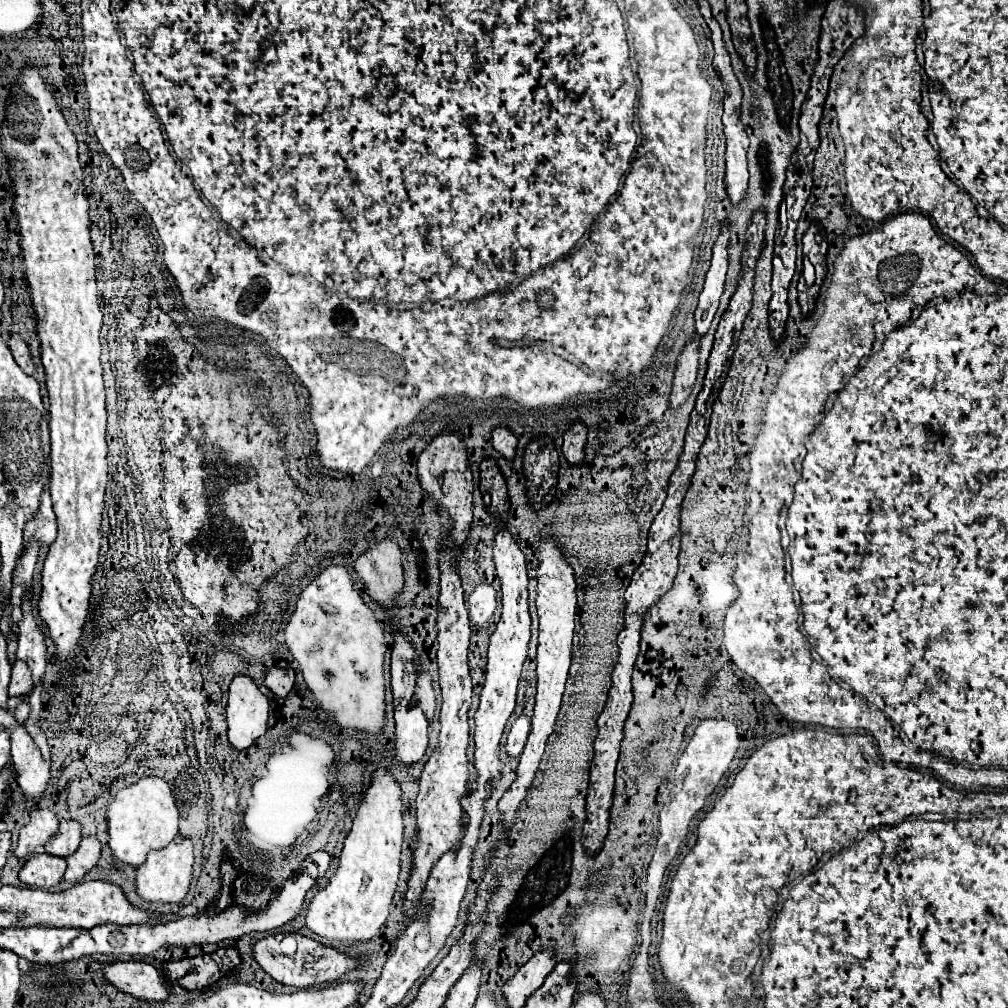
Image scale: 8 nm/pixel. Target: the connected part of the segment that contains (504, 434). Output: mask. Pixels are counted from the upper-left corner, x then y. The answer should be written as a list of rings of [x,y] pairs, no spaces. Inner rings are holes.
[[[498,426],[498,428],[492,430],[492,444],[494,444],[494,448],[506,460],[512,460],[514,458],[514,452],[516,452],[516,436],[506,426]]]

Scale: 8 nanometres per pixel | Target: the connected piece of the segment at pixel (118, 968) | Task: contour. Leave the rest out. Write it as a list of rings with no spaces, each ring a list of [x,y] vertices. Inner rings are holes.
[[[110,962],[100,964],[104,980],[110,982],[118,992],[132,994],[138,1000],[158,1002],[172,994],[172,988],[162,980],[162,972],[146,962]]]

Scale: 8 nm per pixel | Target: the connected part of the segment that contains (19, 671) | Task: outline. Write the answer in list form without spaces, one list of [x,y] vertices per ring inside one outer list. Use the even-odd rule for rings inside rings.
[[[16,660],[14,668],[12,668],[12,680],[10,680],[10,696],[22,696],[28,694],[32,690],[34,682],[32,682],[32,672],[28,668],[28,664],[24,664],[22,660]]]

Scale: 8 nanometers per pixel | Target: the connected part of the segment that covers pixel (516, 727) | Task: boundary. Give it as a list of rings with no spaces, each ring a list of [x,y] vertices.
[[[520,716],[514,720],[512,724],[512,730],[508,734],[508,742],[506,742],[506,750],[512,758],[518,758],[524,750],[524,744],[528,740],[528,734],[530,734],[530,716]]]

